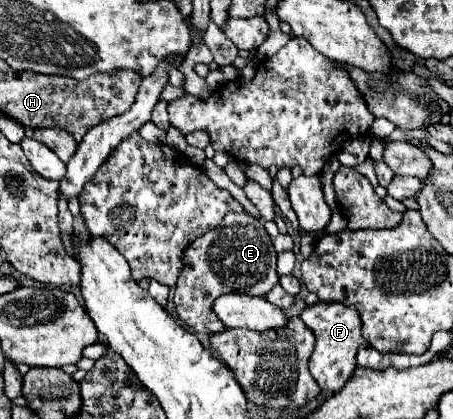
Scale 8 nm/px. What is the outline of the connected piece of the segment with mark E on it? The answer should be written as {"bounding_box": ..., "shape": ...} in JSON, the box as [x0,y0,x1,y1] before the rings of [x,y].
{"bounding_box":[173,212,277,334],"shape":[[[229,212],[219,228],[199,236],[183,254],[185,268],[179,274],[173,302],[177,316],[193,330],[201,334],[223,332],[225,324],[213,312],[213,302],[229,292],[265,296],[275,284],[277,274],[277,252],[261,220],[247,212]]]}

